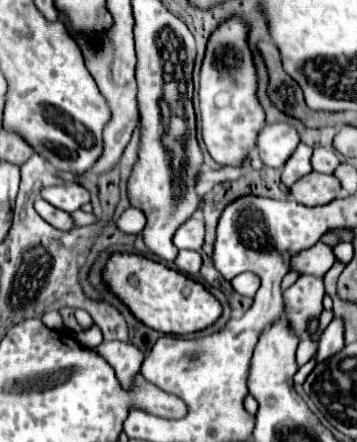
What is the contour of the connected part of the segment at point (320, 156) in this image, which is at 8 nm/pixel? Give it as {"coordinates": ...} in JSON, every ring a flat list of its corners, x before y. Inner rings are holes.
{"coordinates":[[314,149,312,155,312,169,318,173,334,173,334,169,340,165,340,159,334,149]]}

